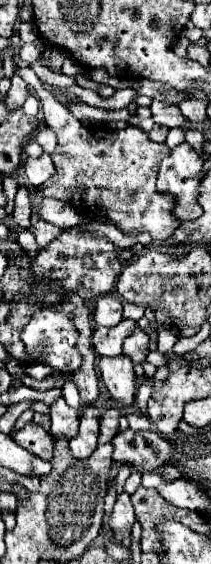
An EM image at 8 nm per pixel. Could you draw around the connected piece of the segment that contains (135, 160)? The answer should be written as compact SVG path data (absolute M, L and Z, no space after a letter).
M41 79L35 85L35 93L41 101L47 127L51 127L57 135L57 149L53 153L55 175L37 189L37 195L67 201L83 215L101 219L109 217L125 235L133 231L147 231L153 241L165 241L167 237L171 237L181 221L173 219L171 215L171 195L157 193L155 189L159 163L169 155L169 147L165 143L149 141L147 133L131 125L127 125L123 131L83 127L73 117L73 113L63 103L59 103L51 91L43 87Z

